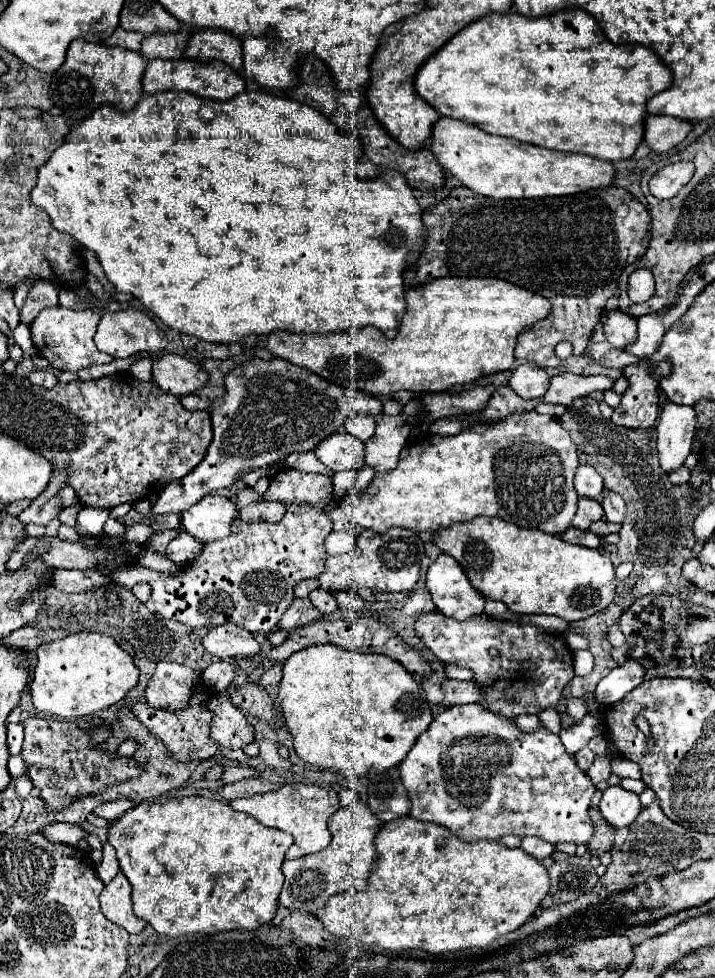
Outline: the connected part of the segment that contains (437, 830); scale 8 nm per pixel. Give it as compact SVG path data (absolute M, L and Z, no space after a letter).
M402 816L382 824L374 846L376 860L366 892L342 892L332 896L322 916L328 932L338 938L344 936L354 944L378 946L390 952L422 948L430 954L486 948L498 936L518 930L550 892L546 866L528 856L522 848L508 848L496 840L478 840L476 844L464 842L440 824L420 822L412 816Z

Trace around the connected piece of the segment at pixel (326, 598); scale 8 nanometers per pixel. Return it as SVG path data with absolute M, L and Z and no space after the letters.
M318 588L318 590L312 590L312 592L308 594L308 598L310 598L312 606L314 606L316 610L320 610L322 614L330 614L330 612L334 612L334 610L338 608L338 606L336 606L336 600L334 600L334 596L332 596L330 592L322 590L322 588Z

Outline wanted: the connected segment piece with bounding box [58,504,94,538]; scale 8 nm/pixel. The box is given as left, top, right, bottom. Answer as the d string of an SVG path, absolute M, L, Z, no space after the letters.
M74 504L74 506L70 506L70 508L64 508L64 510L58 514L58 520L60 520L62 524L72 526L72 528L78 532L78 536L80 536L80 538L94 538L92 534L84 532L84 530L78 526L78 522L76 522L76 516L78 516L78 512L80 512L82 508L84 508L82 504Z

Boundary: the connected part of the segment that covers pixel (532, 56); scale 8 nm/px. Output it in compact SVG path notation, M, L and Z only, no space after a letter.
M560 10L560 12L556 12L552 16L544 16L544 18L526 18L526 16L520 16L520 14L504 14L504 16L488 14L488 16L472 22L464 30L460 30L444 48L440 48L440 52L436 52L432 58L428 58L416 74L416 92L432 108L436 108L436 112L440 112L440 116L470 122L470 124L482 128L488 134L514 138L518 142L528 142L528 144L544 146L544 148L550 148L550 150L588 154L588 156L602 158L602 160L608 160L608 162L618 162L618 160L632 158L632 154L636 152L638 144L644 138L644 120L648 116L646 102L652 96L656 96L660 90L666 90L670 84L672 84L672 72L660 58L654 56L652 48L640 46L640 44L620 46L620 44L608 42L602 28L584 10Z

